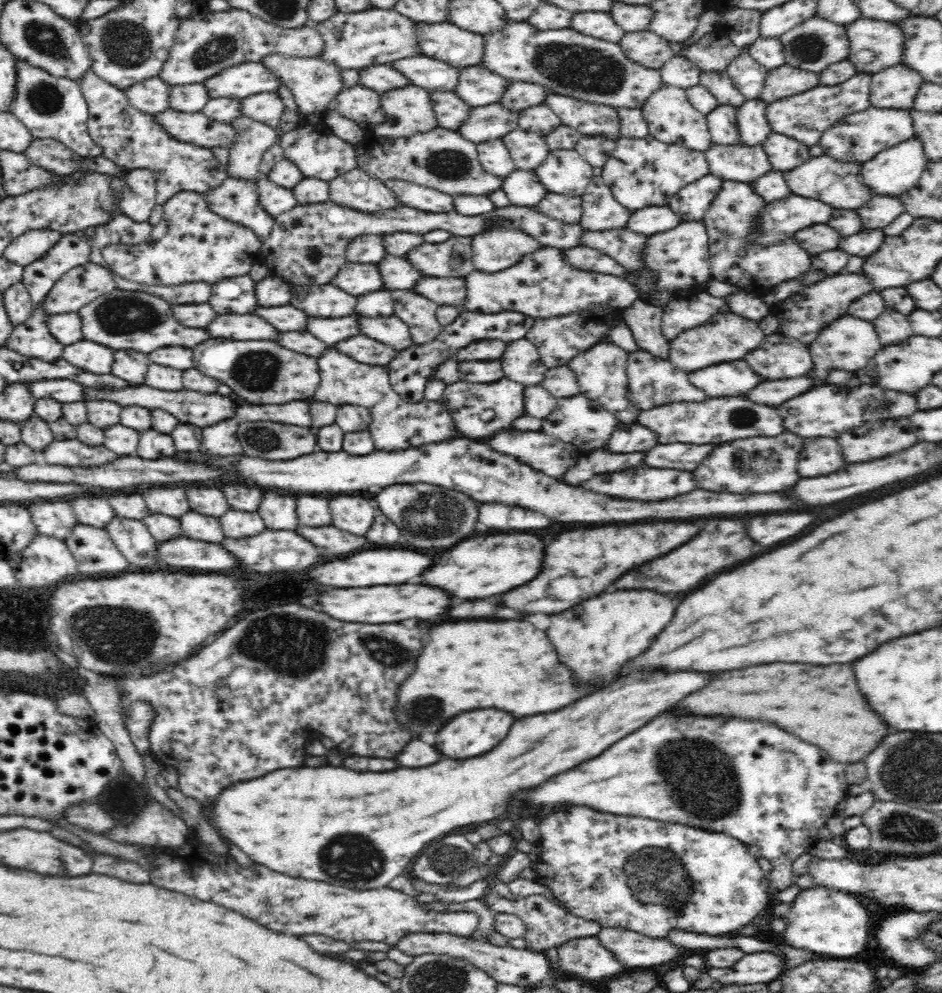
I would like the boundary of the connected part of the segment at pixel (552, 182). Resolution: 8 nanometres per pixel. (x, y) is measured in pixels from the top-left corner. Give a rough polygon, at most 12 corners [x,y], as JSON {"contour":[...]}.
{"contour":[[574,148],[535,169],[547,193],[582,197],[593,167]]}

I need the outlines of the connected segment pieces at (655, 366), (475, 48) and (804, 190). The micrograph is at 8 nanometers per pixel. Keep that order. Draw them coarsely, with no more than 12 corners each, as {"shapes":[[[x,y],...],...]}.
{"shapes":[[[639,348],[628,352],[630,404],[638,412],[706,400],[687,370]],[[446,21],[415,22],[418,54],[480,65],[484,37]],[[811,157],[783,176],[792,195],[856,210],[873,197],[861,163]]]}

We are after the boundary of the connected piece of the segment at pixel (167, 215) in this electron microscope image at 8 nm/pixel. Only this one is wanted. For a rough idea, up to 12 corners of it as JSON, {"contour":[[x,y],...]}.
{"contour":[[174,194],[151,236],[102,249],[149,285],[246,276],[263,240]]}

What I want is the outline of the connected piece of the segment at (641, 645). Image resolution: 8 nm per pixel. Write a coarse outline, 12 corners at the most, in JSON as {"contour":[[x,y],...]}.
{"contour":[[650,590],[604,592],[550,618],[580,686],[640,656],[676,606]]}

